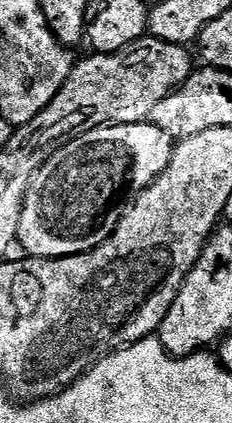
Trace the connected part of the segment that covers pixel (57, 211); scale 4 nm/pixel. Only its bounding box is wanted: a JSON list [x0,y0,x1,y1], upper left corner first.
[18,121,175,259]

